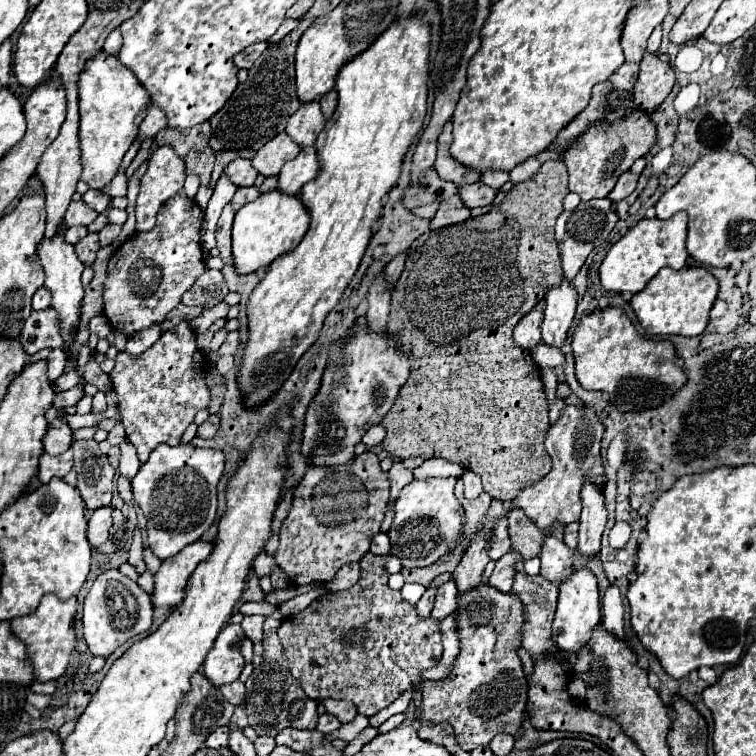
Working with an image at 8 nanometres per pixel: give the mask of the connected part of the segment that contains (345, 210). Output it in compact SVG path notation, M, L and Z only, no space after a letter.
M412 12L408 18L396 18L362 54L354 56L340 68L336 76L338 106L332 120L326 122L318 134L316 152L320 172L314 180L302 186L300 198L310 210L310 228L302 242L278 256L268 268L266 278L258 282L248 300L250 338L244 350L242 368L238 372L240 386L244 390L246 406L256 406L270 398L292 372L298 358L318 338L324 318L340 300L344 288L352 280L358 264L372 238L372 226L380 218L382 200L396 184L404 154L414 142L426 116L428 96L428 66L430 66L430 24L424 12Z

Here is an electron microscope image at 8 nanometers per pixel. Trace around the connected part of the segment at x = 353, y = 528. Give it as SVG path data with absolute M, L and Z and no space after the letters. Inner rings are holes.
M364 452L360 456L356 456L350 464L340 464L340 466L316 466L310 468L300 486L294 492L294 502L292 508L286 516L286 520L282 522L280 528L280 546L276 550L276 564L288 574L290 582L294 586L302 586L302 584L310 584L314 580L332 580L336 576L336 572L342 568L342 564L348 562L360 562L362 556L368 552L368 546L374 538L374 534L380 532L380 524L384 520L386 514L386 506L388 506L388 490L390 490L390 482L388 482L388 472L384 472L380 466L380 458L372 452Z

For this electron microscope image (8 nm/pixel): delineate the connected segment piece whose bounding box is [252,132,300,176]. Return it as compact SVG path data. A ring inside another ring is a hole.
M280 132L256 152L256 156L252 158L252 164L262 176L272 176L272 174L278 174L282 166L288 160L292 160L298 152L300 152L300 146L292 142L286 132Z

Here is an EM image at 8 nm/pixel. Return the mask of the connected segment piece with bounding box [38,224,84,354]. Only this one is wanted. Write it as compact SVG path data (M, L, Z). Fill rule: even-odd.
M62 224L58 228L58 232L52 236L52 238L42 238L38 242L38 258L42 262L42 268L46 272L46 282L44 286L52 292L52 308L58 310L58 318L62 322L62 332L64 332L64 350L66 354L70 352L70 340L68 340L68 334L76 328L78 320L80 320L80 302L82 302L82 296L84 296L84 286L80 282L80 274L84 270L84 264L78 260L76 256L76 248L72 244L68 244L64 240L64 234L66 234L68 226Z

